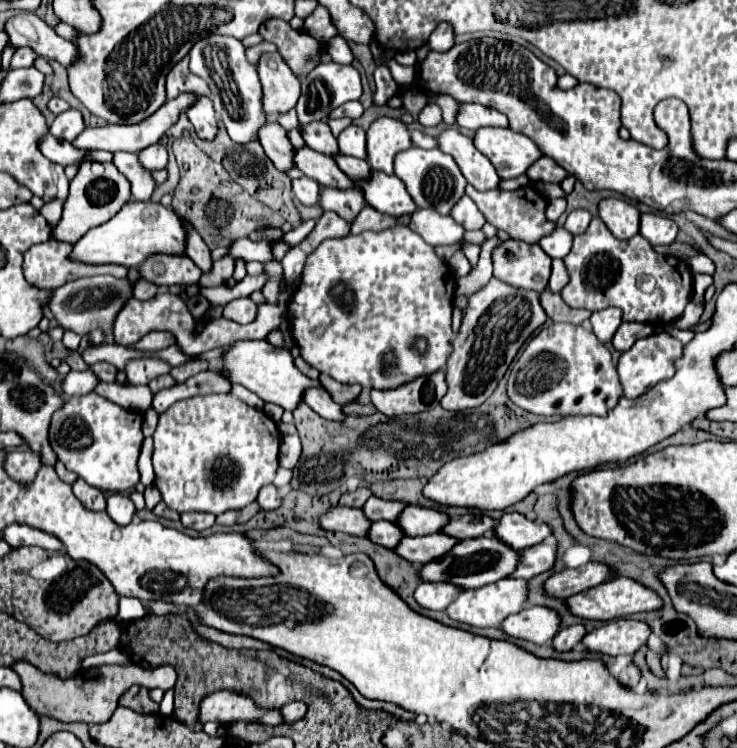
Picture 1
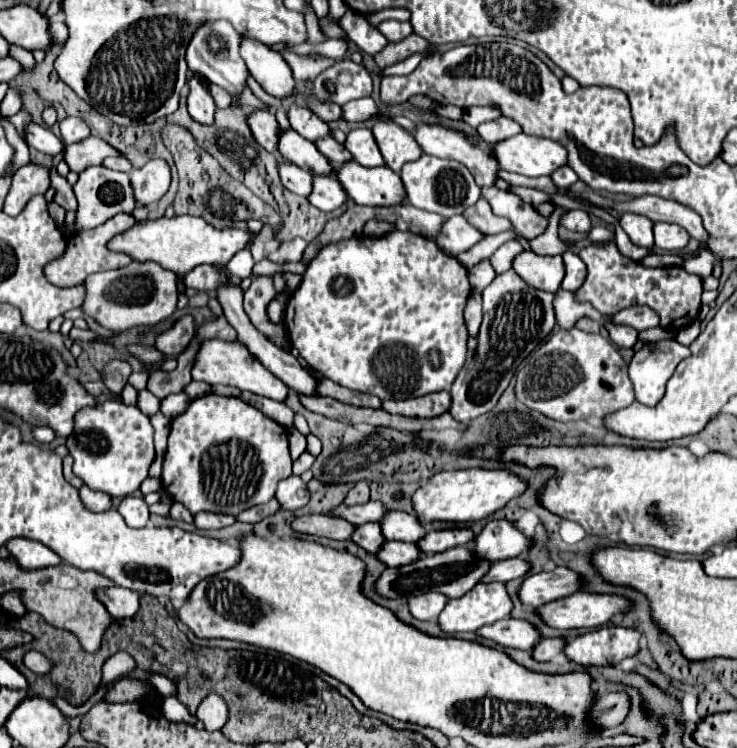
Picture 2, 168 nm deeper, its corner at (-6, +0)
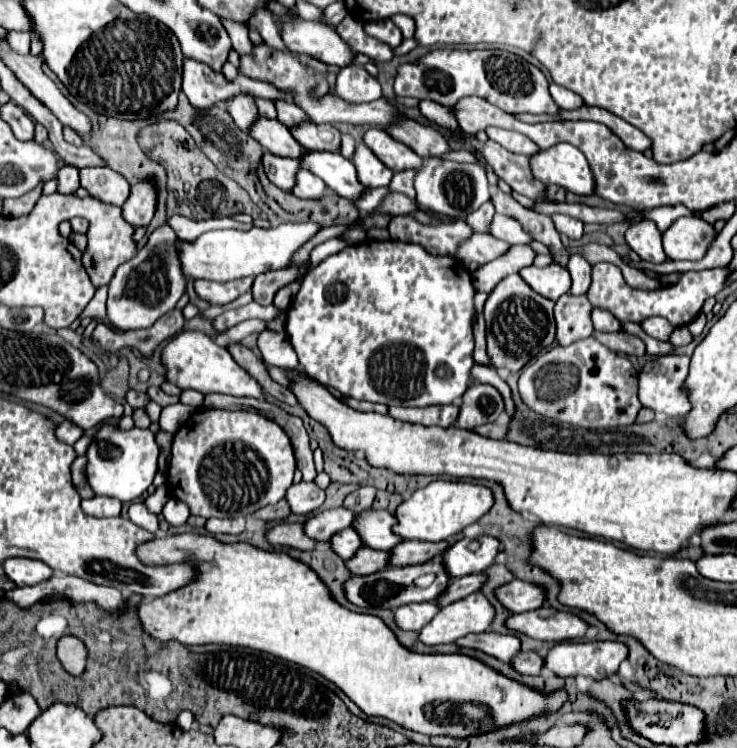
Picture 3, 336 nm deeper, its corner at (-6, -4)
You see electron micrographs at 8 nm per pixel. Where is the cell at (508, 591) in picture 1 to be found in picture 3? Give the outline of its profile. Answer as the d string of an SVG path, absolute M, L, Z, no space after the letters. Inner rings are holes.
M475 593L439 609L439 613L419 631L419 641L425 645L453 643L469 633L489 631L493 617L493 605L481 593Z

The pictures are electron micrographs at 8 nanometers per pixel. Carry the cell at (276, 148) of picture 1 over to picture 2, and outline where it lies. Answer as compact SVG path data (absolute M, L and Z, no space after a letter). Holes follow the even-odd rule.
M269 111L251 113L249 127L251 127L251 133L261 147L265 147L271 153L277 149L277 139L279 139L281 129L279 129L279 123L277 123L273 113L269 113Z

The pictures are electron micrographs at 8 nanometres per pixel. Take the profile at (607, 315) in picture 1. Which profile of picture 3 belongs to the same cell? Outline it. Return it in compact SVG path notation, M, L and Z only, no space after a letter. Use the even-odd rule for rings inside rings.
M649 317L649 319L645 319L641 323L641 327L643 327L643 331L647 335L651 335L651 337L655 337L659 341L665 341L665 343L669 343L669 337L673 333L673 325L663 317Z

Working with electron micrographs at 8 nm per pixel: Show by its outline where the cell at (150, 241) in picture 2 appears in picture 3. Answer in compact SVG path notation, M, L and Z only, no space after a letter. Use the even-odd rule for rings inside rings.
M305 221L305 223L285 223L279 225L277 229L251 227L249 231L239 231L239 229L209 231L193 243L179 241L181 267L185 277L221 281L221 283L241 277L257 277L265 271L289 267L295 251L301 249L309 239L313 239L319 229L321 229L319 223Z

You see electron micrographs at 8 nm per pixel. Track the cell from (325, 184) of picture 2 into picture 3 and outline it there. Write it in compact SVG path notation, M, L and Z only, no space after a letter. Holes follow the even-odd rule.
M299 169L297 183L291 193L297 197L305 197L305 199L321 199L325 193L325 183L321 179L317 179L315 175L311 175L311 171Z

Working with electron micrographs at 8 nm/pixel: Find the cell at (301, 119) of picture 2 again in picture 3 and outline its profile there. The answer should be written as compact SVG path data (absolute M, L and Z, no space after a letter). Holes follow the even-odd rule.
M281 101L281 103L277 103L275 107L277 107L277 113L279 113L277 119L279 119L283 125L287 125L287 127L299 125L301 121L307 119L307 115L305 115L299 107L295 107L293 103L285 103L285 101Z

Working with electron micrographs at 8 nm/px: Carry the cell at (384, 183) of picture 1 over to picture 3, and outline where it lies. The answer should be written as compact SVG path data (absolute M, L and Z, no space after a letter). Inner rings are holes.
M305 151L305 155L301 157L301 167L323 179L329 189L345 199L355 201L365 191L365 187L361 187L355 177L355 165L339 153Z

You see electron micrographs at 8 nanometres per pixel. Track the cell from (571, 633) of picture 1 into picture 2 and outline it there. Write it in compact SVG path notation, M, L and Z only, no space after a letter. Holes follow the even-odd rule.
M553 637L553 639L541 639L535 649L533 649L533 657L537 661L551 661L555 655L563 653L565 649L565 639L563 637Z

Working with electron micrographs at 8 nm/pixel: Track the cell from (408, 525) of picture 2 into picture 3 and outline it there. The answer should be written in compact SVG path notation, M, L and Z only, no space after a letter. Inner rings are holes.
M361 511L357 513L357 519L353 521L353 529L361 533L361 543L365 547L377 549L377 551L389 551L393 549L401 539L391 531L393 523L397 523L395 515L389 511Z

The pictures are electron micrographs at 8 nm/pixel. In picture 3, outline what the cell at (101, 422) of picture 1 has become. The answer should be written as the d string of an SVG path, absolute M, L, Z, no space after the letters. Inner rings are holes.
M107 423L95 433L93 443L87 451L89 485L95 495L115 497L119 501L133 501L151 487L157 473L157 455L159 447L149 429L133 427L131 431L119 431L113 423Z

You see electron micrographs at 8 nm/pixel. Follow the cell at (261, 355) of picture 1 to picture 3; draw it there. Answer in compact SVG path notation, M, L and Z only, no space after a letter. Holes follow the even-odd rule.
M181 331L175 335L161 353L161 363L165 367L165 379L181 389L195 389L199 393L225 393L237 397L263 397L257 381L239 367L225 347L219 347L209 335L201 331Z

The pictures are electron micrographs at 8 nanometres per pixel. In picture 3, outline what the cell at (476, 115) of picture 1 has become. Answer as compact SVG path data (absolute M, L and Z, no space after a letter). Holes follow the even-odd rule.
M489 127L487 129L487 137L495 143L499 143L501 147L505 147L507 151L513 153L523 153L527 157L537 155L541 149L525 135L517 133L517 131L507 131L507 129L499 129L499 127Z

